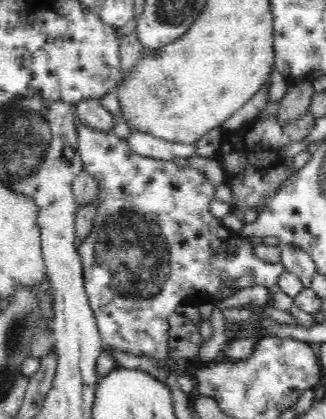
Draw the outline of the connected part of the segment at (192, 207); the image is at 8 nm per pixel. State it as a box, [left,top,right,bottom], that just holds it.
[77,121,285,361]

